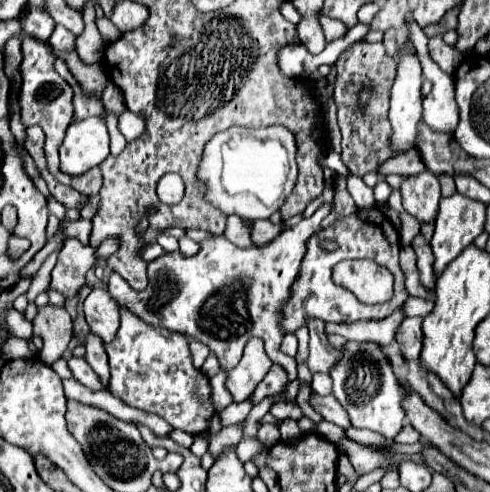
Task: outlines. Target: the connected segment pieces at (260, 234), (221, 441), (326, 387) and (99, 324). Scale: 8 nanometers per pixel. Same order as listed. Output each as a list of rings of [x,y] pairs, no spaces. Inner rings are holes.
[[[263,219],[263,221],[255,221],[253,223],[253,229],[251,229],[251,239],[255,241],[255,243],[267,243],[267,241],[271,241],[281,229],[283,229],[283,221],[279,221],[277,225],[275,223],[271,223],[269,219]]]
[[[233,425],[227,429],[221,429],[217,433],[209,433],[207,435],[207,443],[209,443],[209,453],[213,455],[213,459],[217,459],[227,447],[235,447],[243,437],[243,425]]]
[[[315,373],[311,387],[317,395],[331,395],[331,377],[325,373]]]
[[[95,287],[87,295],[83,311],[91,333],[95,333],[107,345],[107,341],[111,341],[119,329],[119,307],[115,299],[105,287]]]

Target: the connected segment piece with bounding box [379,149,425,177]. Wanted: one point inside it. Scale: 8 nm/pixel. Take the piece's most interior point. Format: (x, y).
(401, 165)

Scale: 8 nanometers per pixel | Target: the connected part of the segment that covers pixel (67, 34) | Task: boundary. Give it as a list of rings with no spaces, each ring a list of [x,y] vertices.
[[[57,25],[49,43],[57,51],[71,51],[75,47],[75,35],[71,31],[67,31],[63,25]]]

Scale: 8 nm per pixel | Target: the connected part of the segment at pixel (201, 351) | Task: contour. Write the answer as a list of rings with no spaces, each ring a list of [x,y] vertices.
[[[191,339],[191,353],[193,353],[193,365],[201,367],[209,355],[209,347],[197,339]]]

